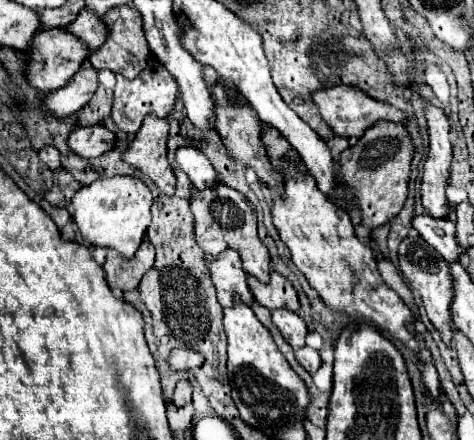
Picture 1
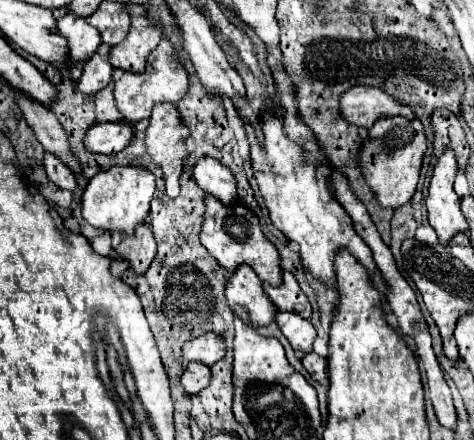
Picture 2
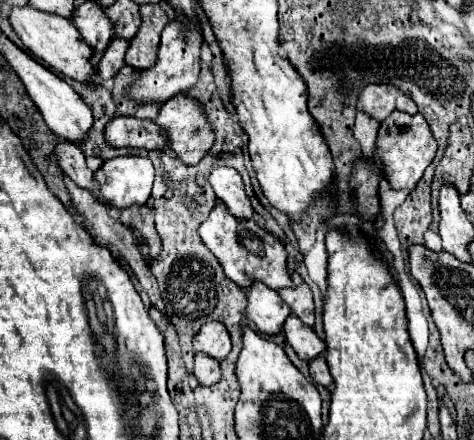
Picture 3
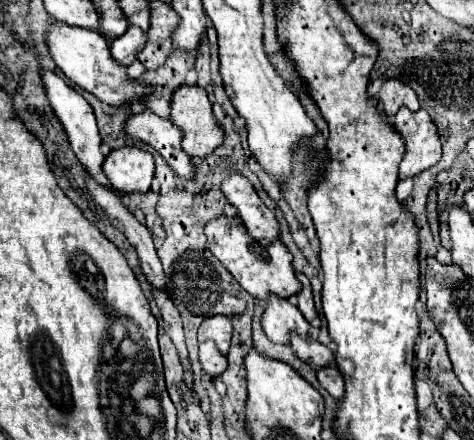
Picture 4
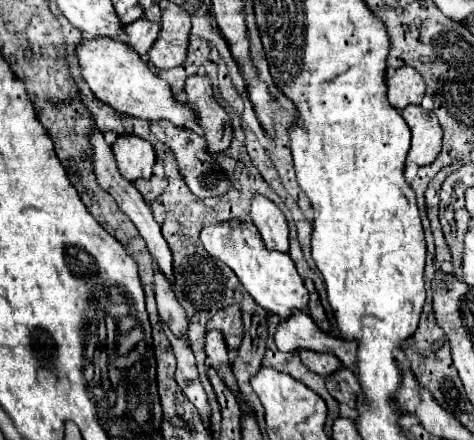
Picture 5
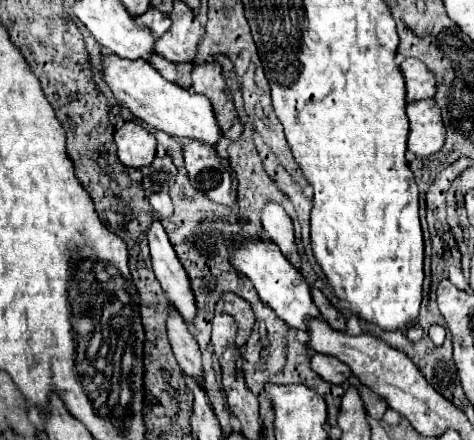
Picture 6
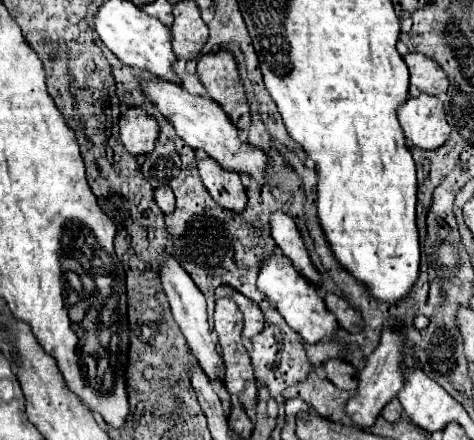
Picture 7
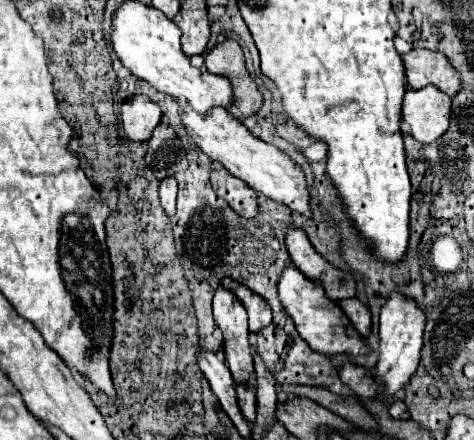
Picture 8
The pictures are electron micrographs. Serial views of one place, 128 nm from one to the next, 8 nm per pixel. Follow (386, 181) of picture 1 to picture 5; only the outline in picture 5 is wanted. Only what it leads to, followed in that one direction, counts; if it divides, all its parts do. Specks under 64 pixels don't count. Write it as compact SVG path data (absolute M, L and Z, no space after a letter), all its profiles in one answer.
M408 106L402 110L402 118L412 130L412 146L408 152L408 162L418 166L432 164L442 148L442 128L434 112L422 106Z

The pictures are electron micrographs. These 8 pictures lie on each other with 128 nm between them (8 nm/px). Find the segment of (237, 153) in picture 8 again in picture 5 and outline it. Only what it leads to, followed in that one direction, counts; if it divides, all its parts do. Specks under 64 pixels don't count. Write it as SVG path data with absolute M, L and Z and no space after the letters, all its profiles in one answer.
M112 38L84 40L78 46L78 60L82 74L94 96L112 106L116 112L142 118L148 122L168 120L176 128L188 128L192 122L198 122L194 108L176 100L170 84L162 80L136 52L132 52L128 44Z

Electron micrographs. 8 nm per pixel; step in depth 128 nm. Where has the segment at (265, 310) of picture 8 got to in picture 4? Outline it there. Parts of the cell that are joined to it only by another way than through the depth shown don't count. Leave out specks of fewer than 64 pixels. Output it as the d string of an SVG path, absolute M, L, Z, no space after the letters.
M212 316L206 318L198 328L198 342L214 340L222 354L228 352L232 338L232 322L226 316Z

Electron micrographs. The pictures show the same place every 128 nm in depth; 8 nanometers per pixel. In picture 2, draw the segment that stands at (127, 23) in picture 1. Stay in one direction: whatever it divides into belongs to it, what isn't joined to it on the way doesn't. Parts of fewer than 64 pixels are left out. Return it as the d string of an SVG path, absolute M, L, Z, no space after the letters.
M126 4L132 16L130 34L124 42L116 44L110 52L110 62L114 68L122 68L128 72L144 72L146 60L150 52L162 40L160 32L148 24L148 16L144 16L144 6L140 4Z

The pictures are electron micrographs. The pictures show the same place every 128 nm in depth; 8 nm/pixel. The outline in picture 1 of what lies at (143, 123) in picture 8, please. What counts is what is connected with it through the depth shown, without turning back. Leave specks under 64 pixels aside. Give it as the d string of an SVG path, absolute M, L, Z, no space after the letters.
M112 176L112 178L98 178L96 182L82 186L72 198L72 206L68 210L76 220L88 246L114 248L124 256L132 256L140 248L144 232L150 224L152 200L154 196L150 188L140 178Z

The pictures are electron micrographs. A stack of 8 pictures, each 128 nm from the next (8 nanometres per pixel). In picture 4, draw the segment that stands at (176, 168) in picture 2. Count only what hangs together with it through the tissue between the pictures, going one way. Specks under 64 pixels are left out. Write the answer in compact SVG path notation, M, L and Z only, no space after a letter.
M180 86L172 96L170 120L184 130L184 152L192 158L212 154L224 140L224 130L218 124L204 88Z

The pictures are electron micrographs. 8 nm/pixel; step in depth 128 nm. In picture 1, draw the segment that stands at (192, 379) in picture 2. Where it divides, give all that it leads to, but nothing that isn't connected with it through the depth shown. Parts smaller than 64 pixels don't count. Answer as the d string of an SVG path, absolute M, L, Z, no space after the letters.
M180 380L176 384L176 390L174 390L174 404L178 408L182 408L182 406L186 406L190 402L192 402L192 384L188 380Z

